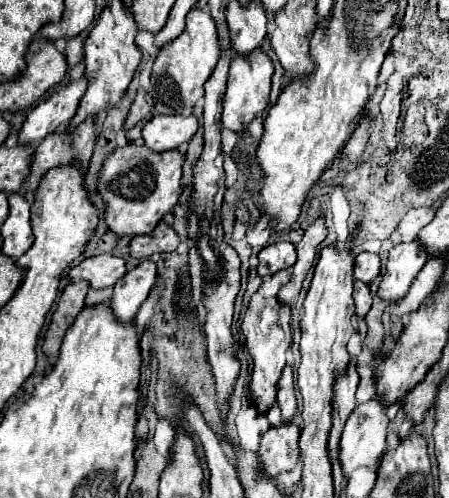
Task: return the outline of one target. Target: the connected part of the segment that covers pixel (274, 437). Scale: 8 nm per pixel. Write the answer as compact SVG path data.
M296 423L270 427L262 435L262 443L258 449L264 473L276 477L284 471L292 471L298 463L298 439L300 427Z

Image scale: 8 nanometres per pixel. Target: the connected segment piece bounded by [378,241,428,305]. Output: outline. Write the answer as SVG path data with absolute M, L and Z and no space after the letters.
M416 241L396 245L390 251L386 273L382 275L382 281L378 287L380 301L384 301L386 305L394 305L400 299L404 299L412 281L422 271L426 259L428 257L418 249Z

